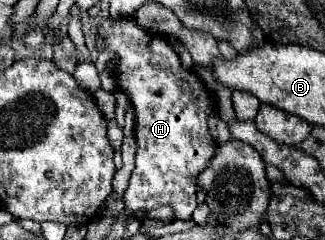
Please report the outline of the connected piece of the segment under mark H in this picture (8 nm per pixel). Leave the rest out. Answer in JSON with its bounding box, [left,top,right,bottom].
[97,16,215,220]

